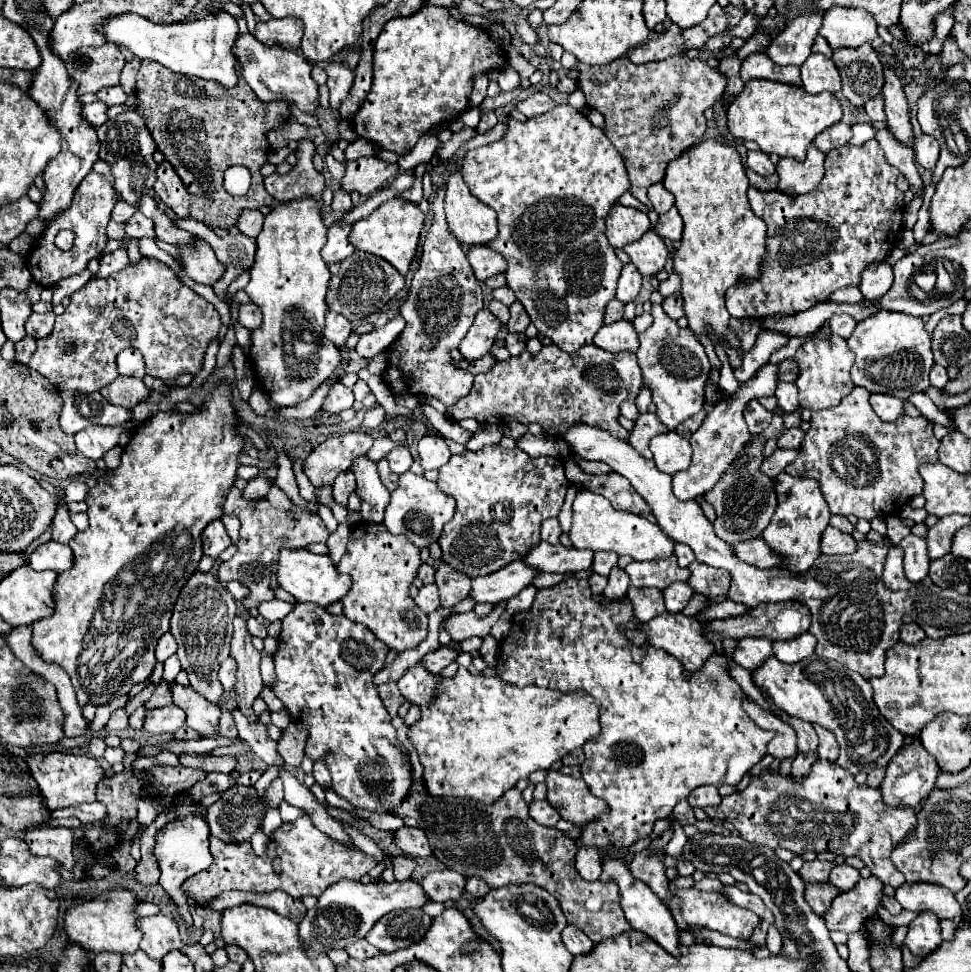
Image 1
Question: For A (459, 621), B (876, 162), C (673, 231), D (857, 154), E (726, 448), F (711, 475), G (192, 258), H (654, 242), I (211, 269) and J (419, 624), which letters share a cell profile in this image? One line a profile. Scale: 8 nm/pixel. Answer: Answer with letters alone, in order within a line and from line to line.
A
B D
C
E F
G I
H
J

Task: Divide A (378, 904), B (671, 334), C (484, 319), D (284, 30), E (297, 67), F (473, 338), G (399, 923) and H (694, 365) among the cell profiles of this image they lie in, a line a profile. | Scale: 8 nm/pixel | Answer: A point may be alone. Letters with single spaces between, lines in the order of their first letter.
A
B H
C F
D
E
G

